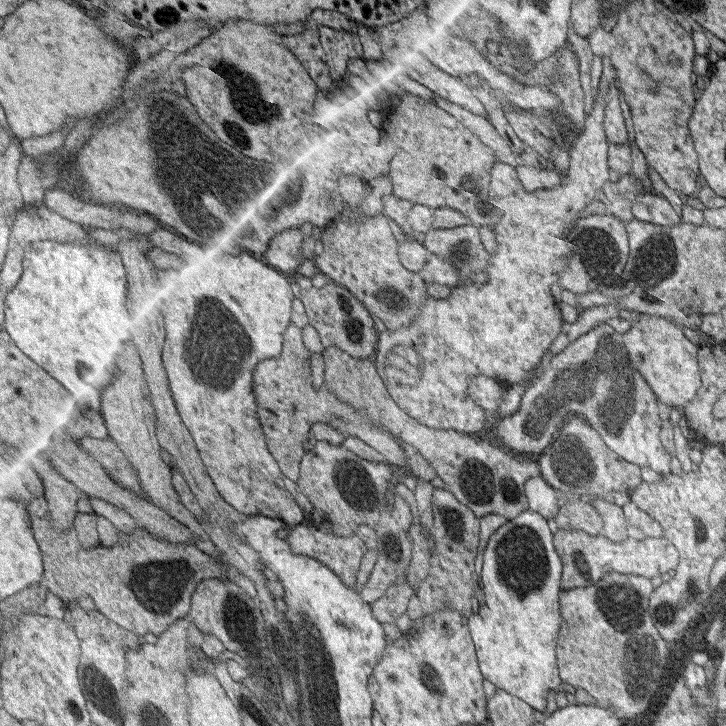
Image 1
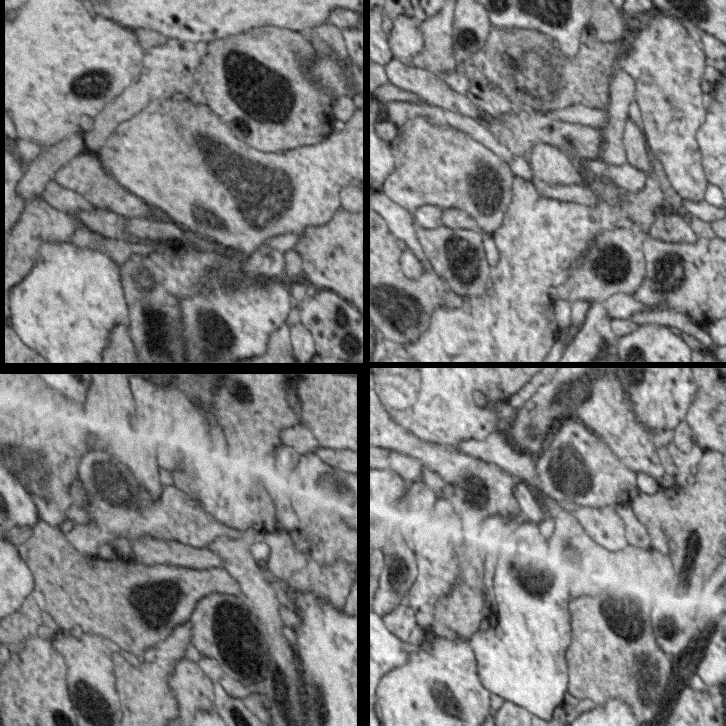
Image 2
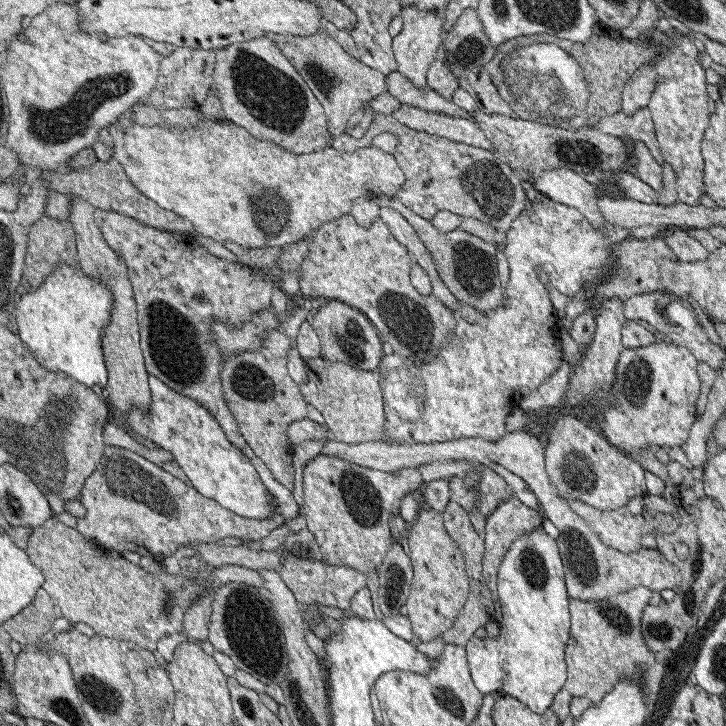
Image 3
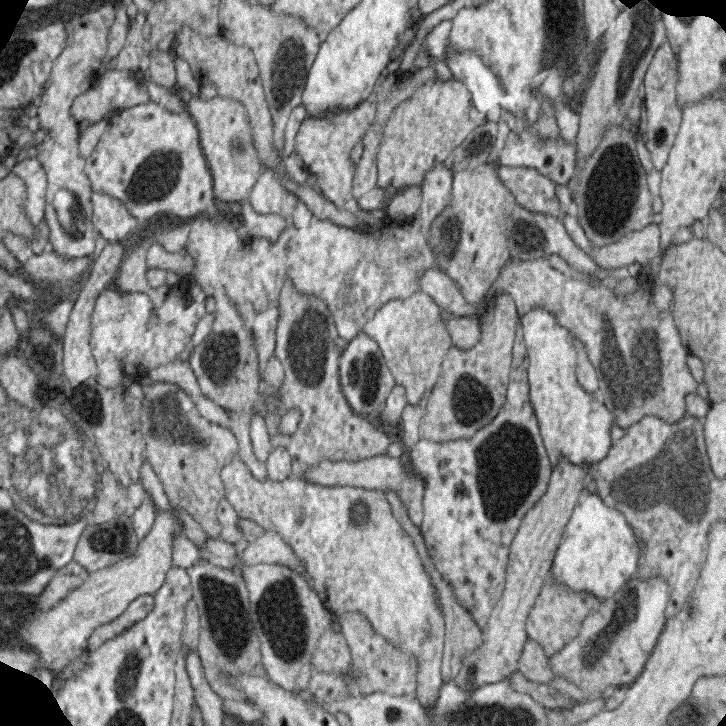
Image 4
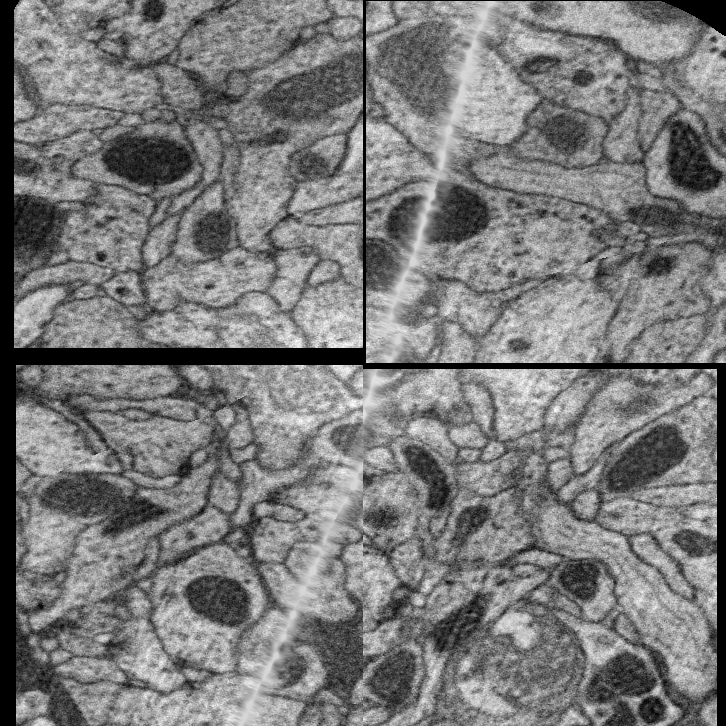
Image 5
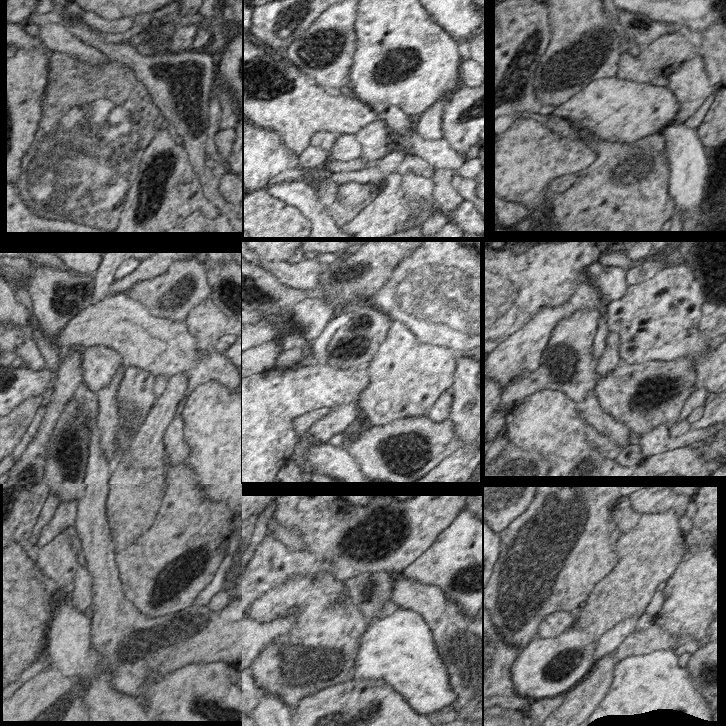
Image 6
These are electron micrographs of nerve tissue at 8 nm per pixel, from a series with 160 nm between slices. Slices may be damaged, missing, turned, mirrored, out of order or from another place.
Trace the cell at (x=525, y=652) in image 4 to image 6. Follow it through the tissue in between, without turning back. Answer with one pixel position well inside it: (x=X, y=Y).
(x=273, y=717)

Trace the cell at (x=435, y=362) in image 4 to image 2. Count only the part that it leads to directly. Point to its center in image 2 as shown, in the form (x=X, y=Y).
(x=333, y=406)

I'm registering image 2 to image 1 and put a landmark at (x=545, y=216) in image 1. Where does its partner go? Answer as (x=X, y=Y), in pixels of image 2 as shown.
(x=550, y=224)

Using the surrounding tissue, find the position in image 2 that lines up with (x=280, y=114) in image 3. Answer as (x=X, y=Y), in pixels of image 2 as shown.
(x=280, y=112)

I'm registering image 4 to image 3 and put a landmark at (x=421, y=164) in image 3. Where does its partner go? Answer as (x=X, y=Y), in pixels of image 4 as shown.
(x=208, y=484)

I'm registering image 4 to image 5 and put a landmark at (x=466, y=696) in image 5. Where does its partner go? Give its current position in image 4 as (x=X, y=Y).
(x=5, y=407)

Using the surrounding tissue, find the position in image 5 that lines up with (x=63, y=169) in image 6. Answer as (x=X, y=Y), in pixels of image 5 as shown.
(x=527, y=677)

